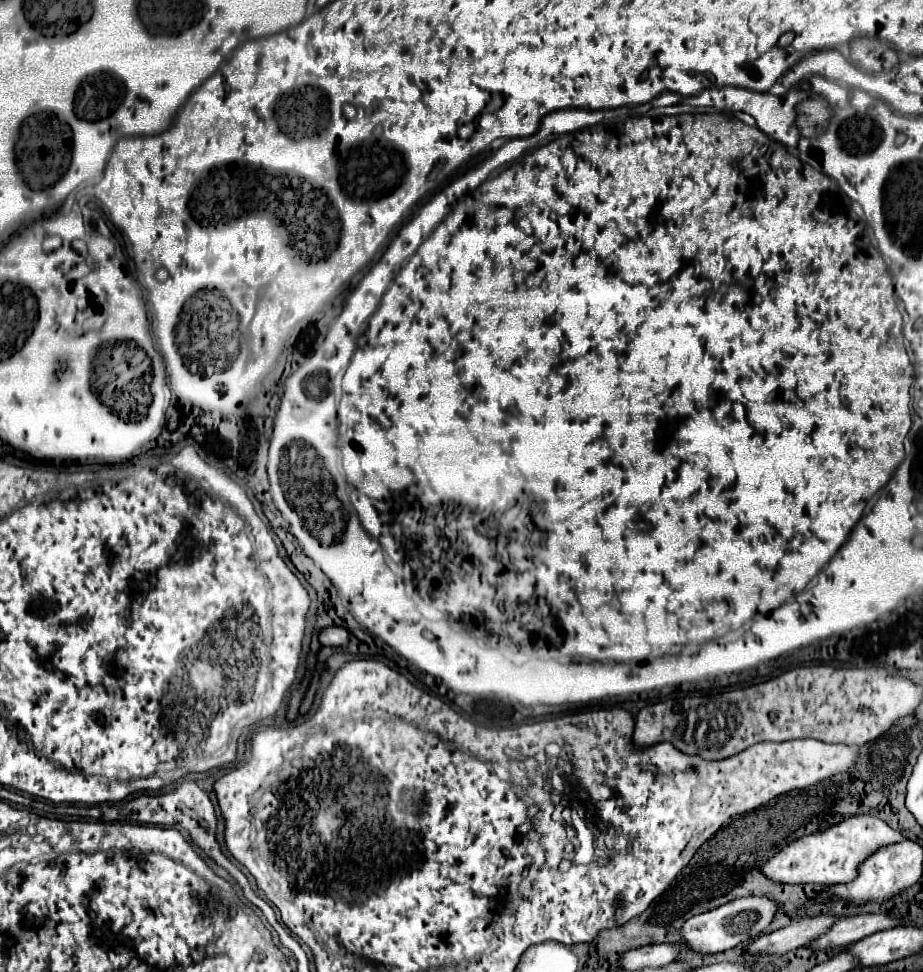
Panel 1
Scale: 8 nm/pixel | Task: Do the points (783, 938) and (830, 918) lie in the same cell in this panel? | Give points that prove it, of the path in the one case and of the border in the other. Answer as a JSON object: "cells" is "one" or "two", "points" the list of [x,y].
{"cells":"one","points":[[806,933]]}

